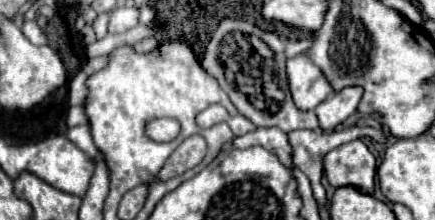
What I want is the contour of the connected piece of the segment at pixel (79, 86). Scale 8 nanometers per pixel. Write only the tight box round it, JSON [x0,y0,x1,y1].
[69,69,87,105]

